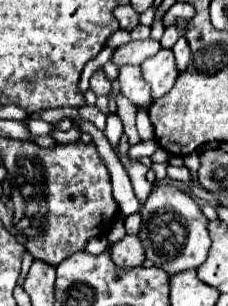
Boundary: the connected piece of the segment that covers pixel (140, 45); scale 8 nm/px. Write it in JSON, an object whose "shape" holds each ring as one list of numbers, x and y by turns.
{"shape":[[149,38,147,40,131,40,129,44,119,46,113,52,111,62,117,64,117,66,123,66,123,64,141,64,143,60,151,58,159,50,161,50,161,44,155,42,155,40,149,40]]}

